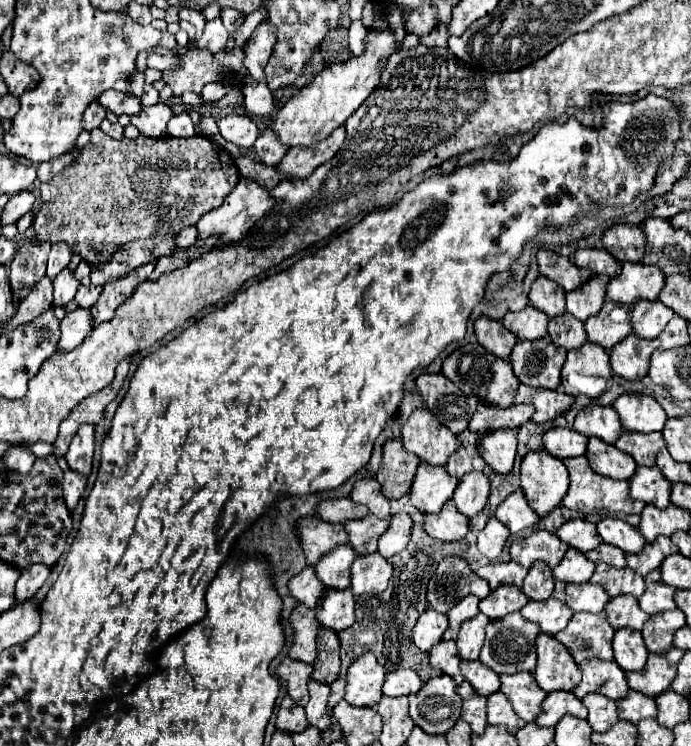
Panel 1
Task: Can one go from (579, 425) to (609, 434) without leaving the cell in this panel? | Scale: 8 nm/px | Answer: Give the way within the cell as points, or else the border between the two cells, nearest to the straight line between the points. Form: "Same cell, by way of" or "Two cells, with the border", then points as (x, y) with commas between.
Same cell, by way of (594, 428)

